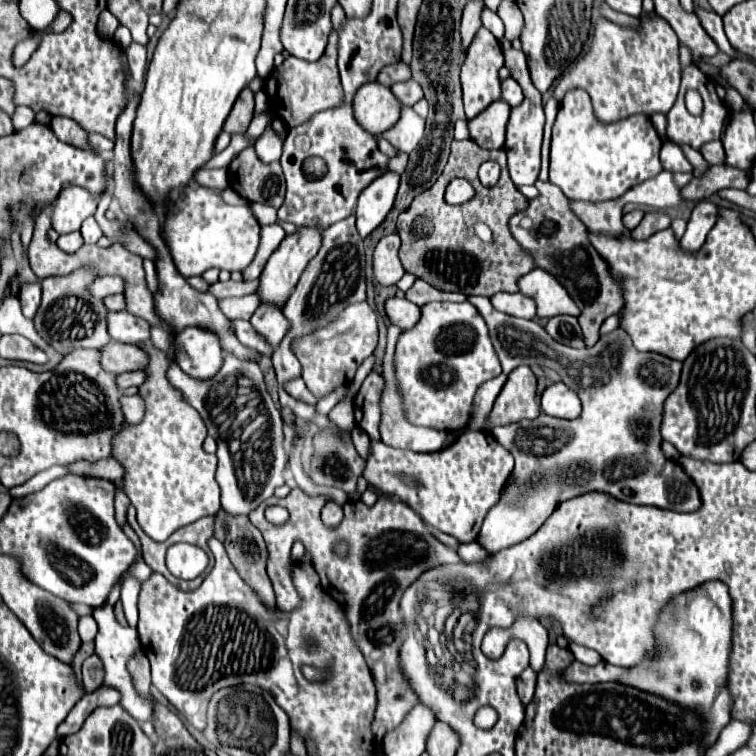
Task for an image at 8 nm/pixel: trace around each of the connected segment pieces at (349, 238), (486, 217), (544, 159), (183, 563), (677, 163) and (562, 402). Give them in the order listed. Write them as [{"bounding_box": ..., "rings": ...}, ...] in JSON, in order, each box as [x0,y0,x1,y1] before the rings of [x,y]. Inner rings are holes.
[{"bounding_box":[271,215,367,429],"rings":[[[349,215],[343,221],[337,221],[335,225],[327,227],[323,231],[323,245],[319,249],[319,253],[311,259],[311,263],[307,265],[303,279],[299,279],[299,285],[295,287],[293,295],[289,297],[287,305],[283,307],[283,315],[289,319],[291,327],[287,331],[287,337],[283,337],[283,341],[279,343],[279,347],[275,347],[271,361],[279,379],[279,399],[281,399],[281,407],[289,408],[297,417],[304,421],[311,421],[319,429],[334,427],[328,416],[317,413],[315,405],[309,405],[297,401],[285,393],[283,383],[289,379],[295,379],[301,375],[301,365],[295,359],[293,353],[293,341],[301,339],[305,335],[315,333],[321,327],[327,327],[329,323],[333,323],[347,305],[351,303],[361,303],[367,299],[365,293],[367,285],[365,285],[365,251],[363,251],[363,239],[357,233],[355,227],[355,217]]]},{"bounding_box":[397,139,535,297],"rings":[[[473,139],[453,141],[449,163],[441,177],[427,191],[419,193],[409,209],[405,209],[397,219],[397,231],[401,237],[401,263],[405,271],[441,291],[457,291],[465,293],[467,297],[493,297],[499,291],[515,293],[519,291],[517,281],[535,269],[533,255],[519,247],[515,237],[509,233],[509,219],[515,213],[525,211],[527,205],[529,199],[509,177],[507,155],[503,149],[487,151]],[[487,159],[497,159],[501,165],[501,177],[493,187],[483,187],[477,177],[479,165]],[[455,177],[467,179],[477,191],[477,195],[463,205],[449,205],[443,199],[445,185],[449,185],[449,181]]]},{"bounding_box":[539,97,559,181],"rings":[[[551,97],[551,99],[545,103],[546,121],[541,147],[541,175],[539,175],[539,179],[543,179],[543,181],[547,181],[547,173],[549,173],[551,133],[553,121],[555,121],[555,115],[557,115],[557,109],[559,109],[559,103],[557,103],[557,99],[553,99],[553,97]]]},{"bounding_box":[166,543,207,579],"rings":[[[175,543],[167,550],[166,565],[179,579],[195,579],[207,567],[207,553],[189,543]]]},{"bounding_box":[661,141,693,173],"rings":[[[665,141],[663,143],[663,149],[661,149],[661,157],[663,157],[663,167],[665,169],[671,169],[673,173],[677,171],[683,171],[683,173],[689,173],[693,167],[691,163],[687,161],[683,149],[671,141]]]},{"bounding_box":[541,383,581,419],"rings":[[[553,383],[541,395],[541,409],[559,419],[577,419],[581,415],[581,399],[565,383]]]}]

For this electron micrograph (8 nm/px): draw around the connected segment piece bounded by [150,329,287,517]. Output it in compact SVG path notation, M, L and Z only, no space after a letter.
M151 329L151 341L157 349L161 349L169 353L169 368L167 378L171 385L183 393L183 399L195 407L199 411L199 415L203 417L203 421L207 423L209 435L217 441L217 455L219 457L219 467L217 467L217 483L221 487L221 507L223 511L227 511L229 515L249 515L257 505L261 505L265 499L273 497L273 491L277 487L283 485L283 469L287 465L287 455L283 449L283 421L281 421L281 413L277 411L277 407L273 405L265 383L263 383L263 373L261 367L255 363L243 363L243 361L235 361L235 357L225 355L225 363L223 369L211 379L211 381L191 381L191 377L187 377L177 361L175 361L175 348L170 336L161 329Z

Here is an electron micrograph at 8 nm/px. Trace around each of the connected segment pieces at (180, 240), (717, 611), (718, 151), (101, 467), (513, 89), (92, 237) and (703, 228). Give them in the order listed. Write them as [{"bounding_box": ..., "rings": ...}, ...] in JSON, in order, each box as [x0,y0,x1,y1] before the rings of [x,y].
[{"bounding_box":[165,187,261,277],"rings":[[[187,187],[167,207],[165,241],[171,249],[175,267],[183,277],[203,275],[208,269],[218,268],[228,272],[245,271],[259,247],[261,225],[249,203],[227,205],[215,189]]]},{"bounding_box":[621,581,733,745],"rings":[[[723,581],[703,583],[679,597],[675,597],[663,619],[659,619],[659,639],[667,641],[671,653],[659,661],[659,665],[637,665],[621,683],[639,687],[643,691],[671,697],[681,705],[691,705],[705,715],[705,727],[709,727],[707,745],[713,745],[721,729],[731,721],[733,697],[729,691],[729,659],[733,651],[733,601],[729,587]]]},{"bounding_box":[701,141,725,165],"rings":[[[721,141],[707,143],[707,145],[703,147],[701,155],[707,159],[707,163],[709,163],[709,165],[721,165],[721,163],[725,163],[725,151],[723,151]]]},{"bounding_box":[71,459,125,481],"rings":[[[111,459],[111,461],[99,461],[99,465],[83,465],[83,463],[75,463],[71,465],[71,471],[75,475],[95,475],[95,477],[105,477],[109,481],[115,481],[115,479],[121,479],[125,469],[123,465],[117,461],[117,459]]]},{"bounding_box":[501,77,523,107],"rings":[[[513,77],[503,81],[503,97],[501,99],[505,99],[513,107],[517,107],[523,101],[523,89],[521,89],[521,85]]]},{"bounding_box":[81,217,103,243],"rings":[[[89,217],[83,221],[81,225],[81,235],[85,239],[85,243],[97,243],[103,237],[103,231],[99,227],[99,223],[95,221],[95,217]]]},{"bounding_box":[681,199,717,253],"rings":[[[709,199],[699,201],[693,209],[693,215],[691,215],[689,223],[687,223],[687,233],[683,235],[681,249],[691,251],[691,253],[699,251],[701,245],[705,243],[707,233],[715,225],[715,221],[717,221],[717,205],[711,203]]]}]

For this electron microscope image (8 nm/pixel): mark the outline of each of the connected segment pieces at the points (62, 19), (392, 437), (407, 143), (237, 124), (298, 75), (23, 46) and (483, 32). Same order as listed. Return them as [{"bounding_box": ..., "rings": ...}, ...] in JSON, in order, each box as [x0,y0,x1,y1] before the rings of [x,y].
[{"bounding_box":[37,10,72,33],"rings":[[[61,10],[55,21],[43,31],[37,31],[37,33],[60,33],[64,31],[72,22],[72,16],[66,12]]]},{"bounding_box":[381,325,463,453],"rings":[[[389,325],[389,333],[387,333],[387,351],[385,351],[385,359],[383,359],[383,377],[387,381],[387,389],[383,389],[383,421],[381,421],[381,441],[389,447],[395,449],[409,449],[409,451],[417,451],[417,453],[433,453],[433,451],[441,451],[443,447],[449,446],[454,440],[463,433],[463,429],[459,431],[441,431],[441,429],[431,429],[431,427],[417,427],[413,423],[409,423],[407,415],[405,415],[405,407],[403,407],[403,395],[399,391],[397,385],[397,377],[395,377],[395,345],[399,335],[403,333],[403,329]]]},{"bounding_box":[381,107,425,153],"rings":[[[403,107],[399,123],[393,125],[393,129],[387,129],[381,137],[385,137],[395,149],[403,153],[411,153],[425,133],[425,121],[411,109]]]},{"bounding_box":[223,87,255,135],"rings":[[[247,87],[241,91],[241,95],[237,97],[225,125],[223,131],[227,131],[229,135],[233,133],[245,133],[251,119],[253,119],[253,109],[255,109],[255,101],[253,101],[253,91]]]},{"bounding_box":[263,31,343,129],"rings":[[[331,31],[323,57],[319,57],[317,61],[305,61],[289,55],[283,61],[283,65],[275,67],[271,75],[265,79],[263,91],[267,93],[269,113],[275,119],[281,119],[287,129],[293,129],[305,123],[313,113],[331,109],[339,105],[339,101],[343,101],[343,89],[341,89],[339,71],[337,71],[337,49],[339,49],[339,35],[337,31]]]},{"bounding_box":[13,39,37,65],"rings":[[[27,39],[27,41],[21,41],[21,43],[15,47],[15,55],[13,55],[15,65],[23,65],[23,63],[31,57],[31,53],[35,51],[35,47],[37,47],[37,39]]]},{"bounding_box":[461,27,505,119],"rings":[[[481,27],[479,33],[475,35],[473,43],[467,49],[467,59],[461,67],[461,85],[463,85],[463,103],[465,103],[465,115],[467,119],[477,117],[481,111],[485,111],[493,101],[501,97],[501,79],[499,79],[499,69],[503,67],[505,57],[501,51],[499,41],[495,35],[489,33],[489,29]]]}]

